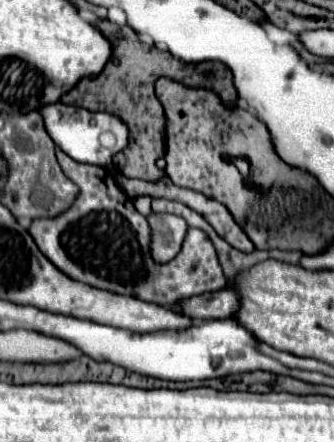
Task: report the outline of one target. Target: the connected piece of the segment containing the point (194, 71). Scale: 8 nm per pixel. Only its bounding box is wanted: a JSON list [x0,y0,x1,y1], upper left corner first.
[63,21,237,181]

